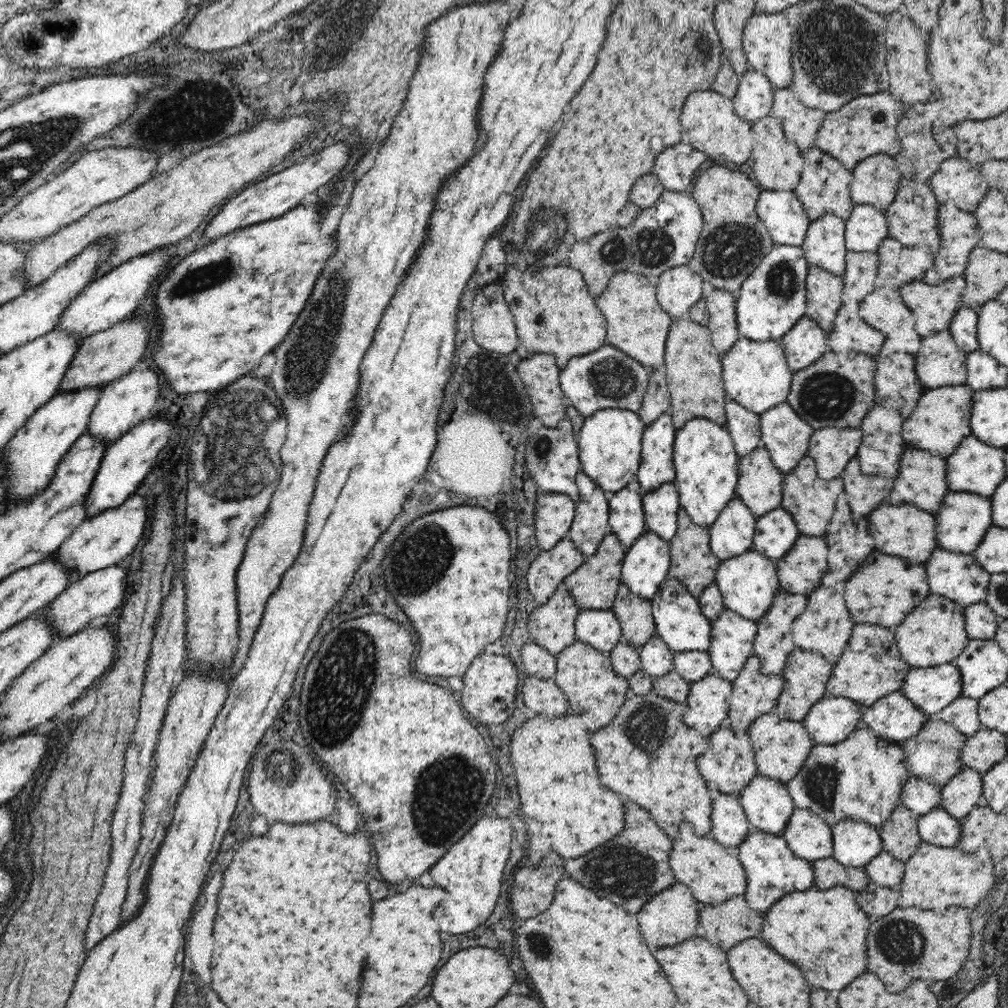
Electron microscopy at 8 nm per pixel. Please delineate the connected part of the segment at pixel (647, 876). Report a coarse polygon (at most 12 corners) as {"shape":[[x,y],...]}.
{"shape":[[638,804],[626,828],[564,866],[636,914],[677,882],[673,841]]}

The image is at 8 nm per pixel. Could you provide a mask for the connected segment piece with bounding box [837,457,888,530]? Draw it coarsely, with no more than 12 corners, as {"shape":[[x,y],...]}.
{"shape":[[854,457],[842,473],[846,494],[838,496],[860,529],[868,526],[869,514],[884,503],[880,476],[862,476]]}

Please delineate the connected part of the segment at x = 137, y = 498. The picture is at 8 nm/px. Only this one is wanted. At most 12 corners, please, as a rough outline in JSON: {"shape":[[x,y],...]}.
{"shape":[[135,493],[88,518],[59,546],[75,578],[130,558],[146,538]]}

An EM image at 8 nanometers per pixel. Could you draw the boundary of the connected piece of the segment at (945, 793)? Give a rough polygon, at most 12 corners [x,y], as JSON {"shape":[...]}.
{"shape":[[964,768],[941,787],[941,807],[962,820],[983,802],[983,774]]}

